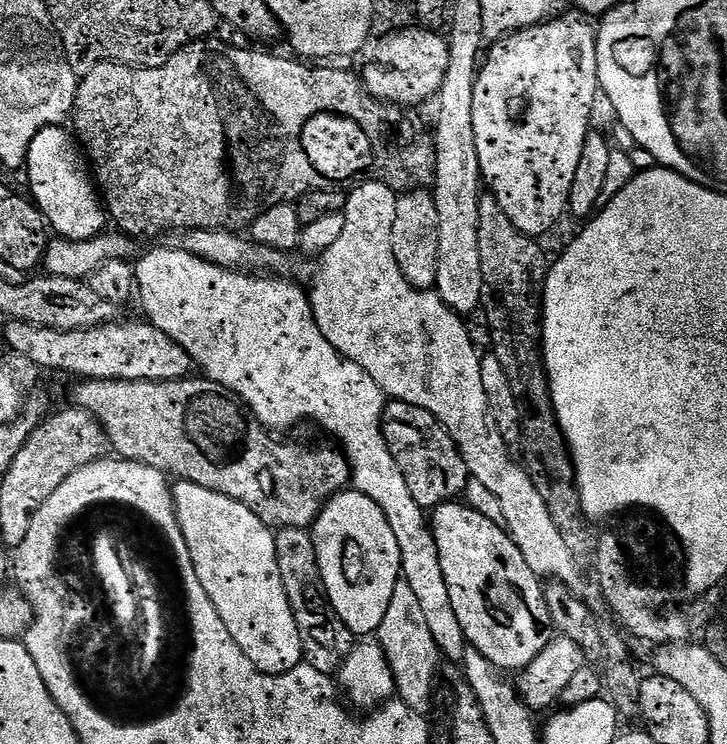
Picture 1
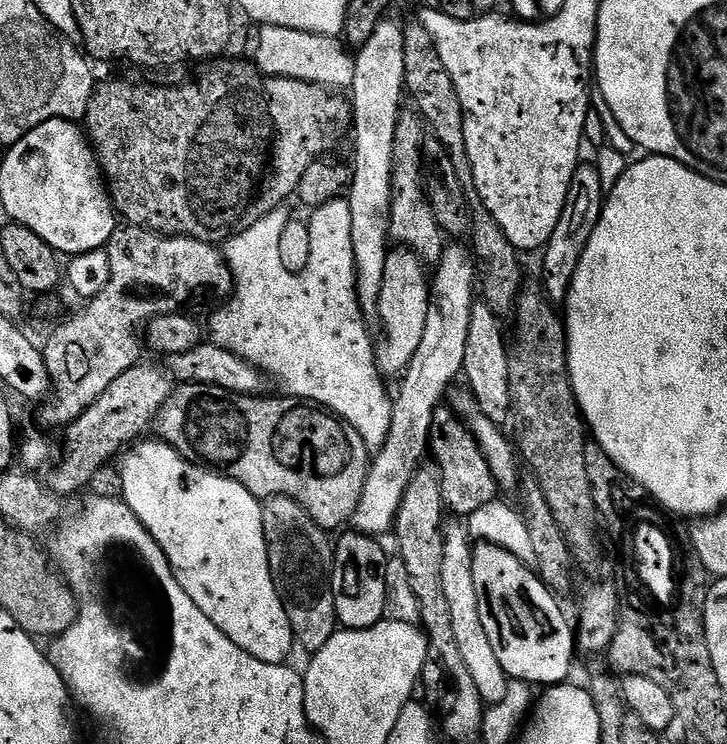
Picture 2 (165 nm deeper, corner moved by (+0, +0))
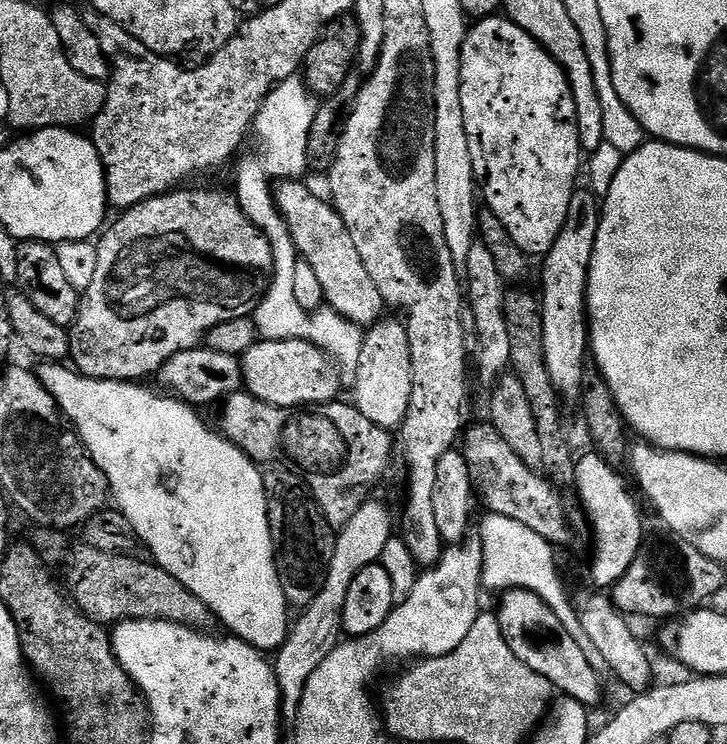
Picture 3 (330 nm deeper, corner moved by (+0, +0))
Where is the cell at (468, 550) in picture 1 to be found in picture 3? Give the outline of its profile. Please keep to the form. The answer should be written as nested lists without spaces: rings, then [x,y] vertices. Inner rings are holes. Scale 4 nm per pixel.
[[[521,588],[503,593],[499,600],[500,629],[510,650],[514,650],[514,654],[518,654],[518,658],[522,658],[522,662],[526,662],[530,670],[542,674],[542,678],[552,683],[557,693],[586,706],[598,703],[604,692],[600,685],[601,673],[596,672],[590,662],[586,662],[586,654],[582,654],[578,642],[574,642],[574,638],[566,634],[566,626],[558,622],[554,610],[550,610],[550,606],[546,606],[546,602],[538,598],[538,594]]]

